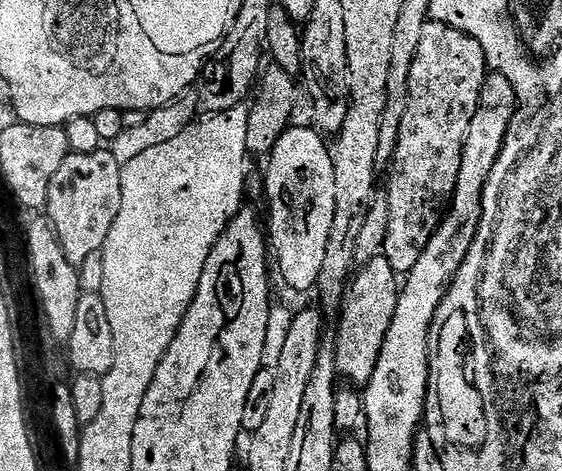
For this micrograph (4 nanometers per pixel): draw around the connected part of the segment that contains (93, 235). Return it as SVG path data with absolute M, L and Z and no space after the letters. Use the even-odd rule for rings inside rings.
M106 150L71 154L59 166L49 187L47 219L57 232L65 256L75 266L82 266L104 249L111 226L123 202L122 161Z

